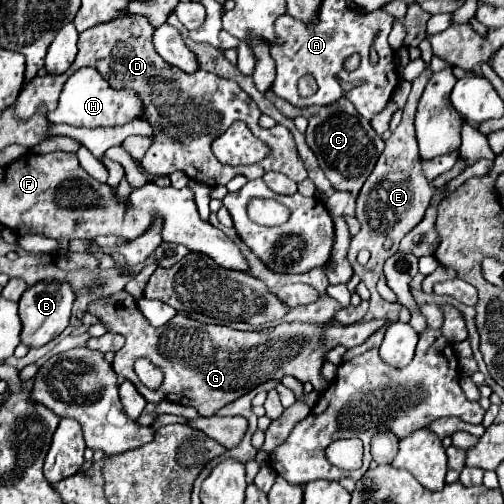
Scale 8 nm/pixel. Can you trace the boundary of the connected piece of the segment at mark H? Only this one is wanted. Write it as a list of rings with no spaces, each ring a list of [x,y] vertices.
[[[83,67],[75,71],[69,81],[63,85],[59,107],[47,113],[53,123],[67,123],[73,127],[121,127],[133,119],[143,117],[143,99],[137,91],[131,89],[113,89],[93,67]]]

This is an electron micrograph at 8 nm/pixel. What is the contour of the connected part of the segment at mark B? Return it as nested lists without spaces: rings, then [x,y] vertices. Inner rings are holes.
[[[37,283],[29,287],[19,299],[19,317],[23,325],[21,343],[25,343],[27,347],[41,347],[59,337],[63,329],[69,325],[73,299],[75,295],[67,283]]]

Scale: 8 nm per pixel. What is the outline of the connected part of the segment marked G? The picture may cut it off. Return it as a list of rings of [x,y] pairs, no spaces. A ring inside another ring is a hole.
[[[121,291],[89,303],[87,309],[95,315],[107,331],[125,335],[125,345],[120,349],[112,362],[113,369],[119,377],[129,379],[137,391],[149,401],[159,403],[163,399],[191,405],[201,415],[215,415],[221,407],[245,395],[253,387],[269,381],[283,379],[285,375],[297,377],[299,381],[311,381],[315,391],[323,393],[327,381],[321,377],[321,365],[325,361],[327,347],[343,345],[347,349],[357,347],[367,341],[377,329],[387,327],[389,321],[363,321],[353,325],[311,325],[311,323],[279,323],[261,331],[235,331],[225,325],[205,325],[197,323],[191,317],[177,313],[169,323],[153,329],[141,309],[137,309],[135,297],[127,291]],[[145,357],[163,373],[163,383],[159,389],[149,389],[137,377],[133,363]]]

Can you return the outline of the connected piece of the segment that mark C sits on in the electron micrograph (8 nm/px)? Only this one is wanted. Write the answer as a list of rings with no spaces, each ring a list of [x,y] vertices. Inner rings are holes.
[[[271,89],[265,95],[285,117],[297,117],[303,115],[309,121],[309,127],[305,131],[307,137],[307,145],[313,149],[313,153],[319,159],[321,169],[325,171],[325,177],[329,179],[329,183],[333,185],[333,189],[339,191],[351,191],[353,195],[359,193],[361,185],[365,183],[365,179],[369,177],[369,173],[373,171],[373,165],[377,161],[377,157],[383,151],[383,139],[373,131],[371,123],[367,119],[363,119],[357,109],[341,99],[335,101],[333,105],[327,107],[305,107],[305,109],[297,109],[295,105],[289,105],[289,101],[277,97]]]

